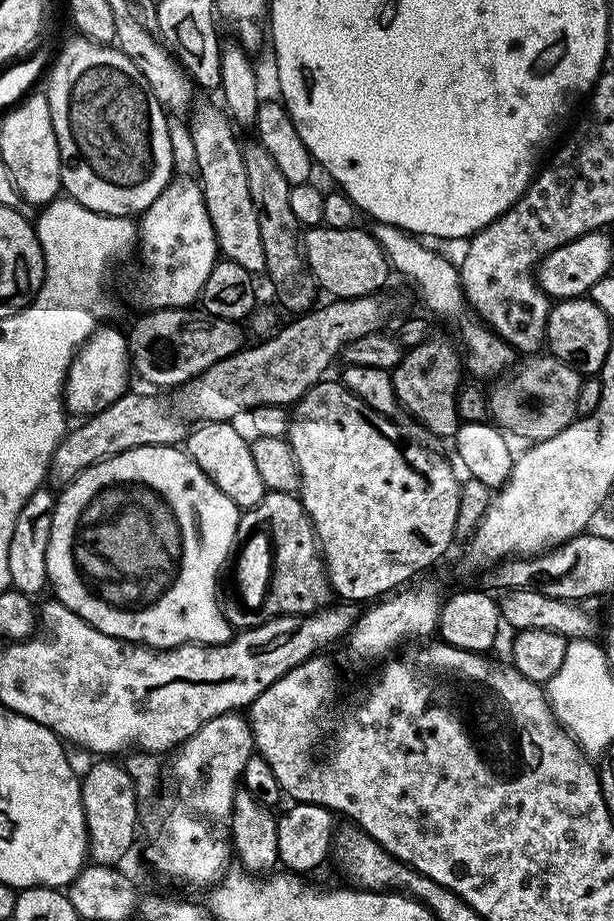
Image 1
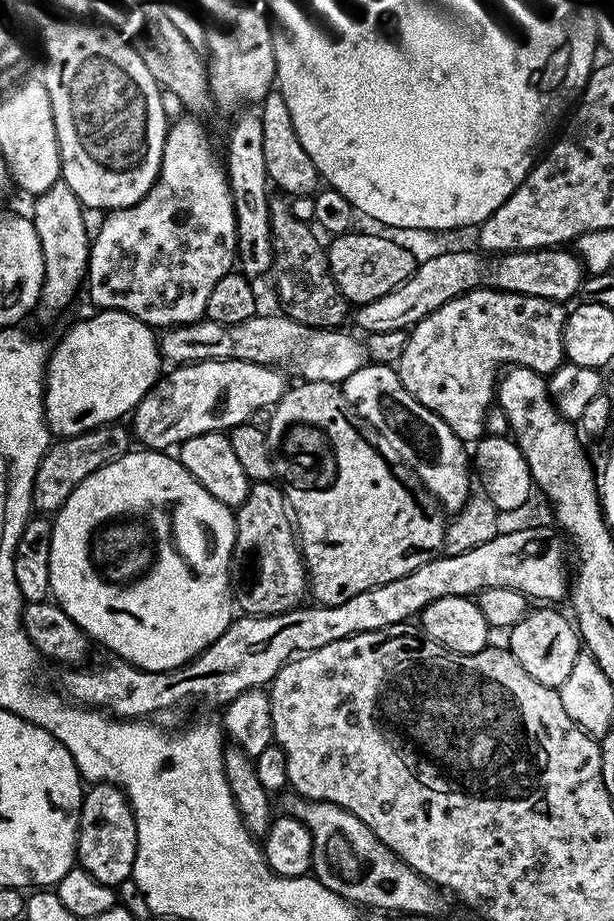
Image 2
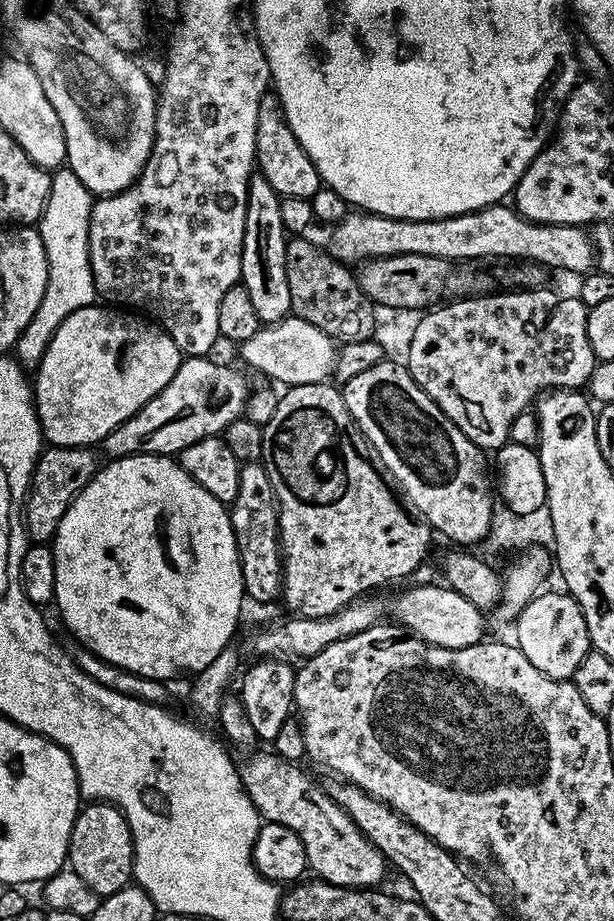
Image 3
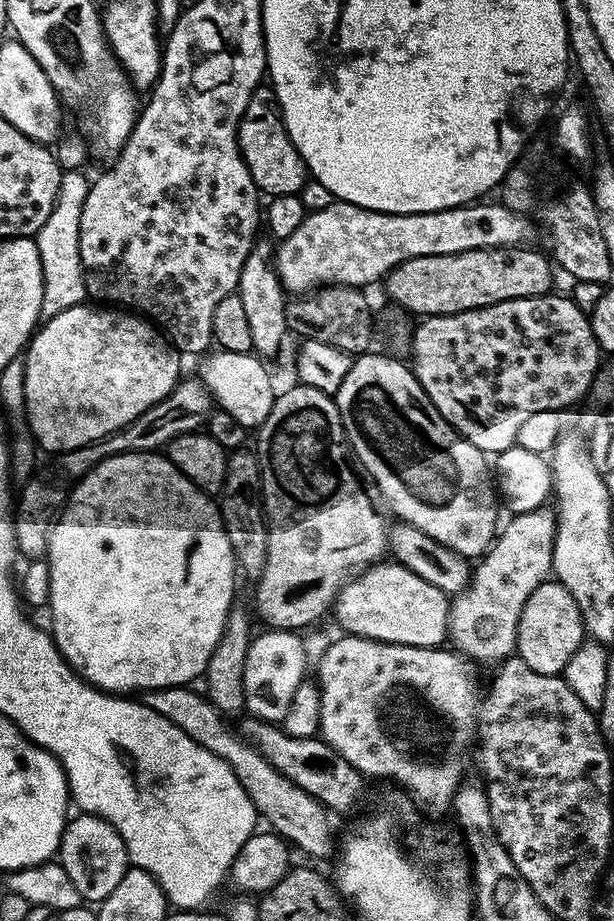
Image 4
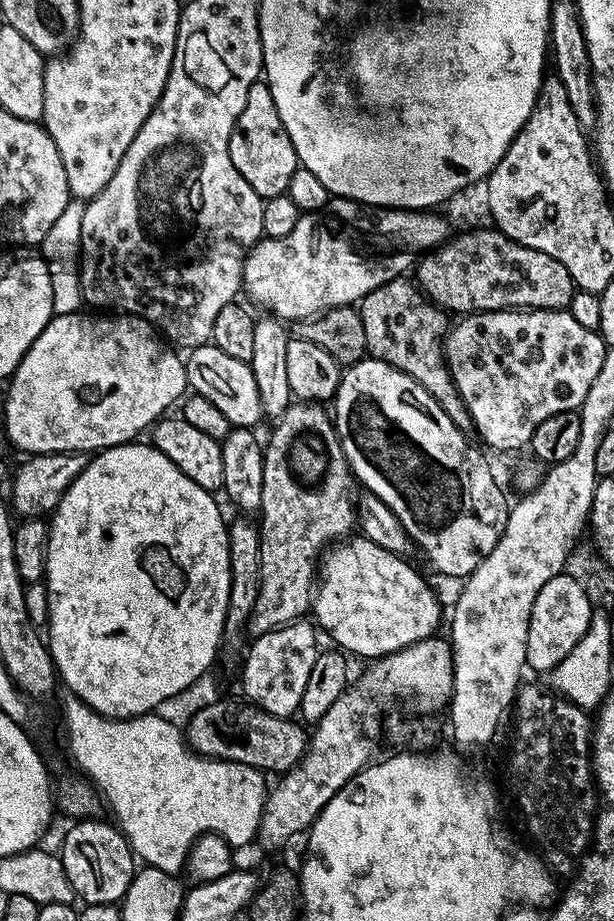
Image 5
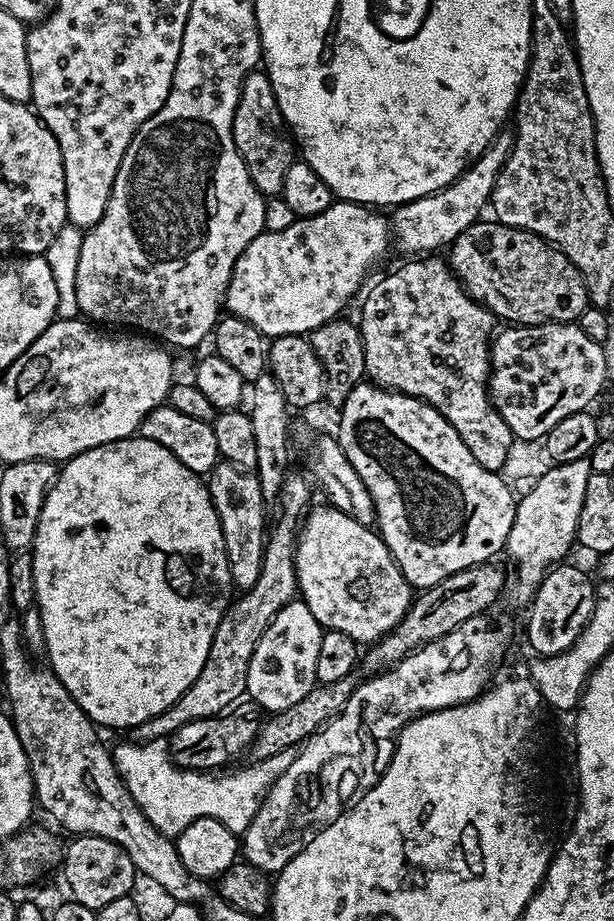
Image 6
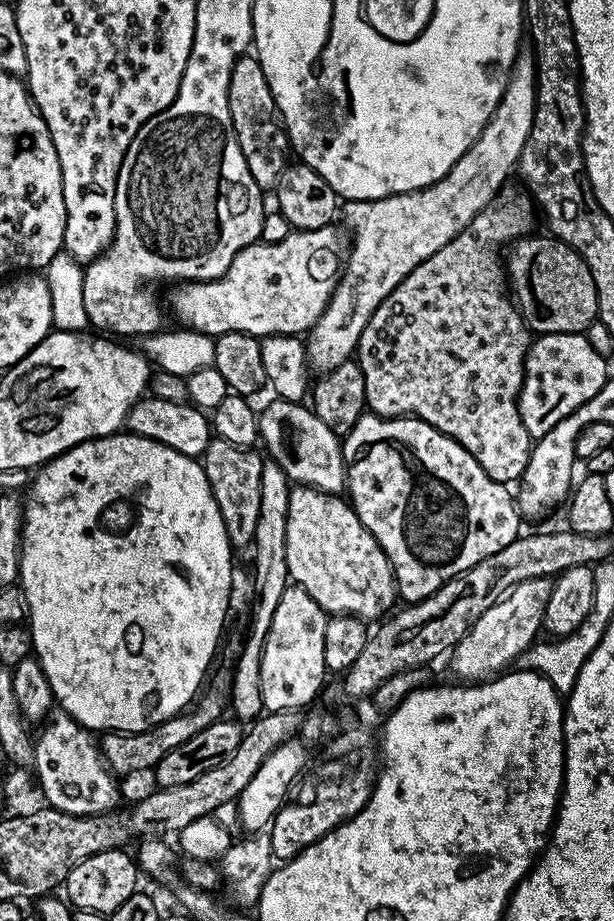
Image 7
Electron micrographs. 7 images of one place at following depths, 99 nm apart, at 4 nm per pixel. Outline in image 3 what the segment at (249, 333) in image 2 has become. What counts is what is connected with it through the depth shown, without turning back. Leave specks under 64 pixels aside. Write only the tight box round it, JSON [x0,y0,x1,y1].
[239,314,338,386]

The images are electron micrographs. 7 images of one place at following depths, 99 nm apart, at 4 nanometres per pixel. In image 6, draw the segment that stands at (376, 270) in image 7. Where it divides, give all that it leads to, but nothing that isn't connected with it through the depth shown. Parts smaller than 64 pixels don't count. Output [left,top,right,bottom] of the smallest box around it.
[390,130,512,254]

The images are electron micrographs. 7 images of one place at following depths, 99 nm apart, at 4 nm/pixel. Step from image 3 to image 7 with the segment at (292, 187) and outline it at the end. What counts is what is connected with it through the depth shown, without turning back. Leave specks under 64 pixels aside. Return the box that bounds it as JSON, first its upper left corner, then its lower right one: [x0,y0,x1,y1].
[228,55,290,190]

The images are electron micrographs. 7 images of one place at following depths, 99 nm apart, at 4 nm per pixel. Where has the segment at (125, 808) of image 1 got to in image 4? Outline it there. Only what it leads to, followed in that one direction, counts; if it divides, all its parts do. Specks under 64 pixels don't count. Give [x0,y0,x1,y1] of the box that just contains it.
[58,814,130,902]

